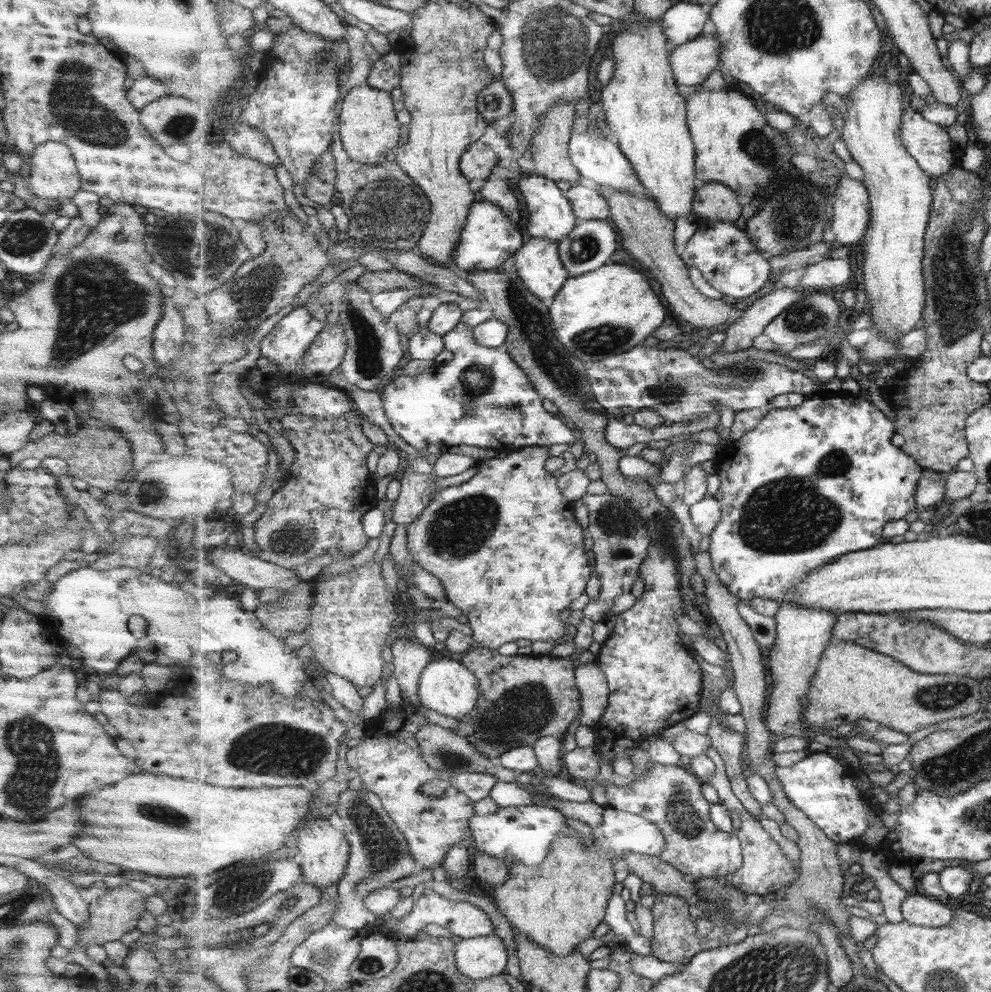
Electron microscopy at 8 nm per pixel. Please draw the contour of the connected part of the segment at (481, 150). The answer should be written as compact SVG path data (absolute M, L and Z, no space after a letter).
M483 142L471 144L468 152L461 157L460 169L471 182L485 181L493 174L493 168L497 166L499 158L497 154Z

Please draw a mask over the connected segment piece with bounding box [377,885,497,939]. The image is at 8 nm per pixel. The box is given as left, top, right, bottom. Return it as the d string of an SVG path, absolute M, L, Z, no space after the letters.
M427 885L424 892L419 896L417 901L415 901L412 913L405 918L398 919L398 921L397 931L389 931L386 925L380 923L377 927L385 934L389 934L389 936L393 936L394 932L397 934L395 936L398 936L398 938L407 939L419 938L419 936L422 935L421 930L423 930L425 926L429 926L429 924L438 924L439 926L445 927L453 934L463 939L476 936L491 936L497 932L497 928L495 928L491 916L489 916L485 910L481 910L481 908L478 908L475 904L471 904L471 902L451 902L451 900L443 898L441 894L437 894L437 892L432 889L431 885Z

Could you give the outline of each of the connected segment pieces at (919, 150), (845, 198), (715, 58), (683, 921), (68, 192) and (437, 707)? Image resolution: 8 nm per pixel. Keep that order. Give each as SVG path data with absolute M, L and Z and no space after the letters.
M911 107L904 110L902 136L909 154L933 178L962 168L963 149L951 142L946 127L933 124L920 111Z
M848 175L842 176L832 208L834 216L830 230L836 235L835 244L841 242L850 246L864 238L872 222L872 211L870 194L863 182L853 180Z
M712 29L673 48L670 59L679 86L697 86L715 78L722 62L721 53L721 39Z
M658 894L657 902L651 910L653 914L653 956L669 964L689 965L689 961L695 954L709 950L709 948L724 947L728 944L739 944L749 936L749 926L743 922L729 921L734 924L732 933L727 933L723 927L725 922L713 920L713 929L705 937L697 934L695 919L703 914L697 912L684 898L669 894Z
M60 142L38 144L23 172L26 189L43 200L69 201L80 189L73 157Z
M448 657L430 662L423 671L419 683L420 702L426 709L454 719L465 718L475 710L480 699L480 680L476 673L471 672L458 657Z

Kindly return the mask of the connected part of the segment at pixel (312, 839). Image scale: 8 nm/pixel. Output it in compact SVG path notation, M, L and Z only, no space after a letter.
M313 812L298 829L298 848L302 861L300 863L303 869L303 881L319 887L319 889L329 888L329 886L338 885L344 878L348 870L349 860L352 855L352 846L349 845L349 838L345 832L338 832L331 826L329 820L324 820Z

